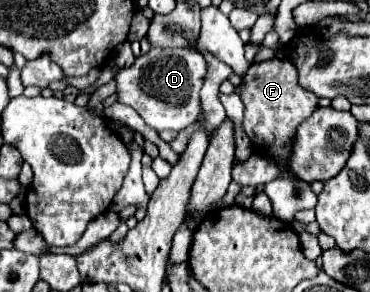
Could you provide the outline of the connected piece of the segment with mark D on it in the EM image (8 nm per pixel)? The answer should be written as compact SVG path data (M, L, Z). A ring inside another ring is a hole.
M152 48L148 54L136 58L130 68L122 68L116 76L118 84L118 102L132 106L146 124L154 126L156 130L174 130L180 132L196 122L200 114L200 86L204 82L204 58L200 58L198 50L186 48Z

